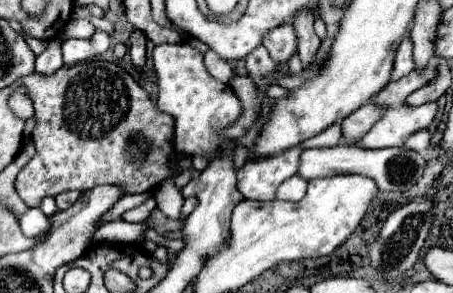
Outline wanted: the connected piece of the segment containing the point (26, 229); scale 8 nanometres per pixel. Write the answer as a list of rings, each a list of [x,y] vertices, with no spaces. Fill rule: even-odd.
[[[38,207],[28,209],[28,213],[20,217],[20,229],[26,237],[38,237],[50,229],[50,219]]]

